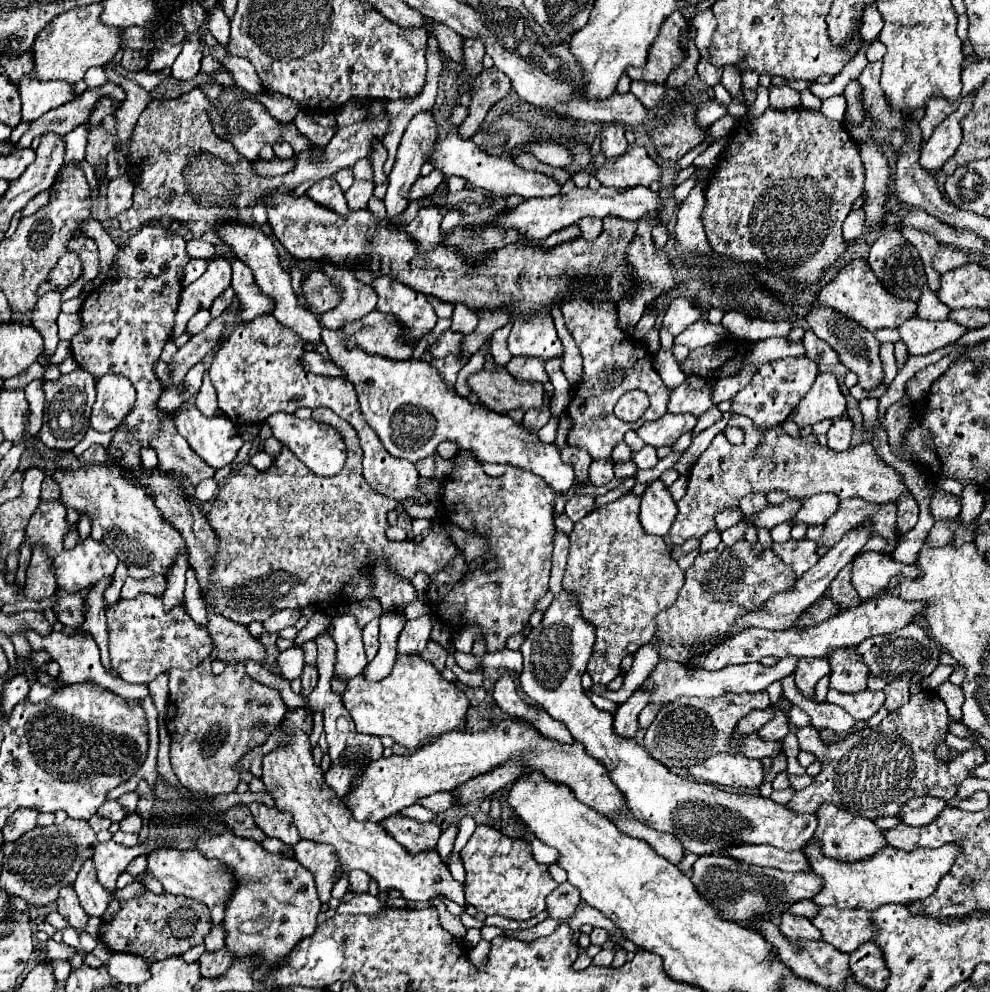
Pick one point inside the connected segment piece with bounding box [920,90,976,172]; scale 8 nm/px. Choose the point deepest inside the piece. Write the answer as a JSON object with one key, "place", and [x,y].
{"place":[947,136]}

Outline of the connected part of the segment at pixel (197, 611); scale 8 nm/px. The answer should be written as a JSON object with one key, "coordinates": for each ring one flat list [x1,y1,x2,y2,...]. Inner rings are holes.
{"coordinates":[[192,566,186,570,186,590,184,590,184,604,186,604,186,610,188,614,192,616,192,620,196,624,202,624,206,626,206,606,204,606,204,600,200,596,200,586,198,586,198,580,196,580,196,572,192,570]]}

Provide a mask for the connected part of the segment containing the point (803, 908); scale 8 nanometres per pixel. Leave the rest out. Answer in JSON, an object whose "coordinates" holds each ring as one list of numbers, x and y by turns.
{"coordinates":[[800,900,798,904,790,906,790,912,800,914,800,916,804,916,804,918,812,918,812,916,818,912,818,906,816,906,812,900]]}

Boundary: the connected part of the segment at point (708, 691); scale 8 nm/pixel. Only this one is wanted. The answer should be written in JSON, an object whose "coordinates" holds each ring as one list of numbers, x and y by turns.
{"coordinates":[[660,658,658,664,652,668,652,676,646,678,646,682,640,688,646,688,650,692,650,702,672,702,680,696,722,696,728,692,760,692,766,690,768,684,774,680,784,678,786,674,792,674,796,668,796,658,782,658,776,666,762,666,760,662,750,662,750,664,736,664,736,666,726,666,716,672,708,672,702,668,690,668,688,664,672,662,668,658]]}

